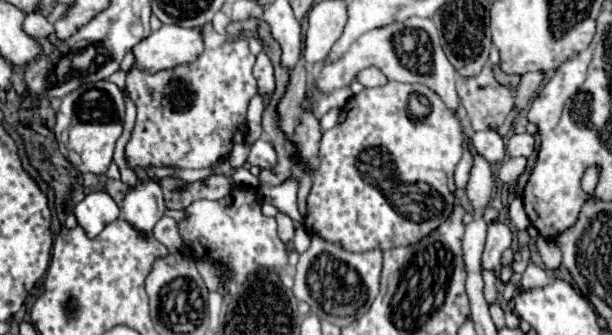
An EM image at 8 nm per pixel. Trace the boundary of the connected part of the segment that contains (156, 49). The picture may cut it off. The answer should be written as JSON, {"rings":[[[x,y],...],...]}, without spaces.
{"rings":[[[162,26],[132,48],[136,58],[134,66],[146,72],[160,72],[194,62],[202,50],[204,42],[200,30],[180,26]]]}

